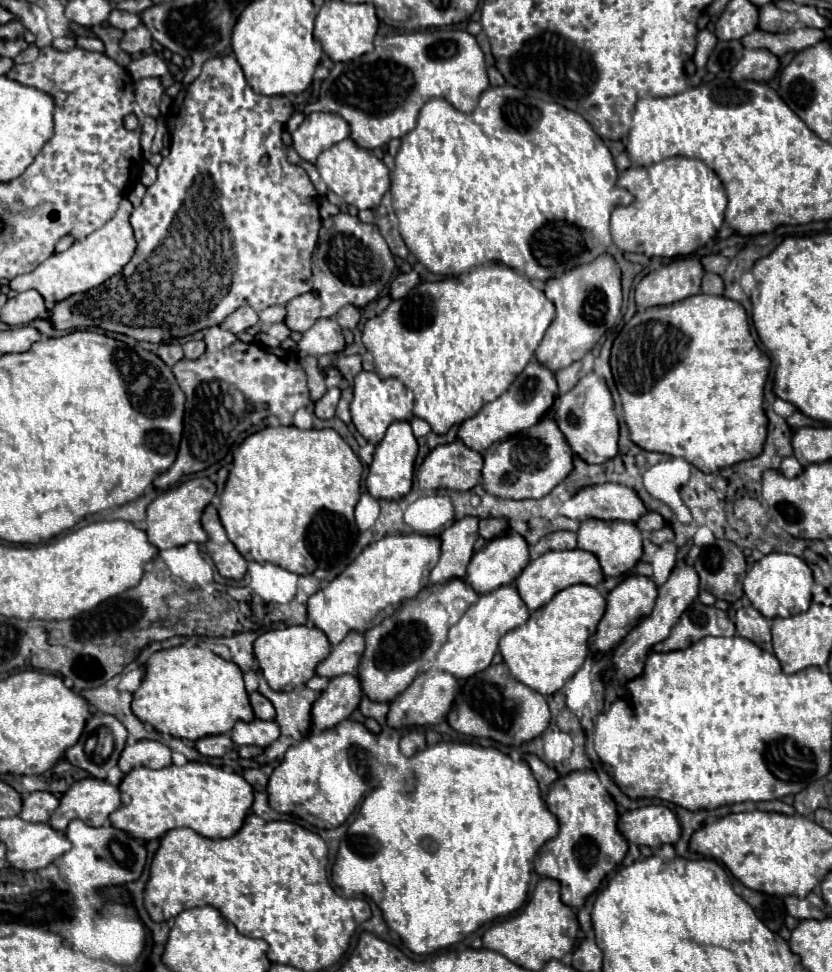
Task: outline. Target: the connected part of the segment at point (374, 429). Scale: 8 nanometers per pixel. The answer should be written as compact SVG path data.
M360 372L354 380L354 398L350 402L350 414L356 430L370 442L378 444L384 438L384 432L394 420L410 422L414 418L412 414L414 396L412 392L398 380L398 378L380 378L376 372Z

